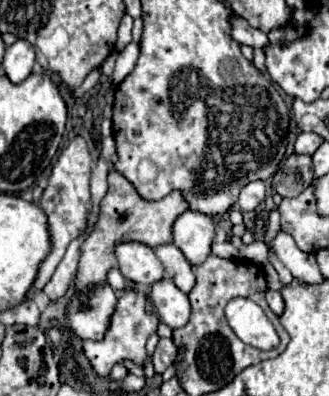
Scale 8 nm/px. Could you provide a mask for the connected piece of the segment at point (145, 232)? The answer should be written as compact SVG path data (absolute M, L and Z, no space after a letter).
M112 170L108 174L108 192L104 200L100 202L100 218L86 242L82 244L82 256L78 264L78 278L76 278L76 290L80 296L86 294L88 286L92 284L104 284L106 274L110 268L116 266L114 248L120 242L144 242L150 248L156 248L160 244L172 242L172 224L174 220L188 208L188 202L184 200L180 190L170 192L166 198L152 202L142 198L130 180L126 180L120 172Z

